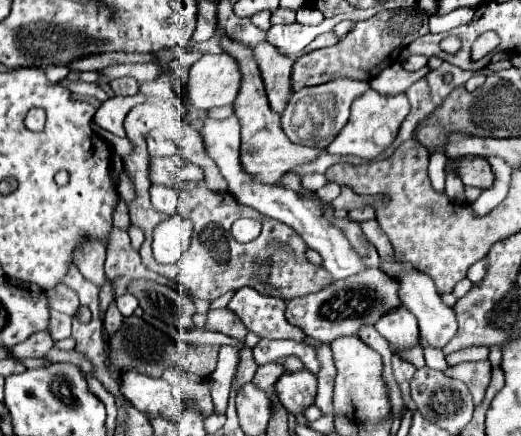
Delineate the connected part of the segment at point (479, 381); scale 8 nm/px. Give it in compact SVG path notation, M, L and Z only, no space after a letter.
M478 361L478 363L458 363L452 371L446 371L446 375L464 381L474 397L474 405L478 407L478 403L482 403L486 395L486 387L490 383L490 371L492 371L490 361Z

